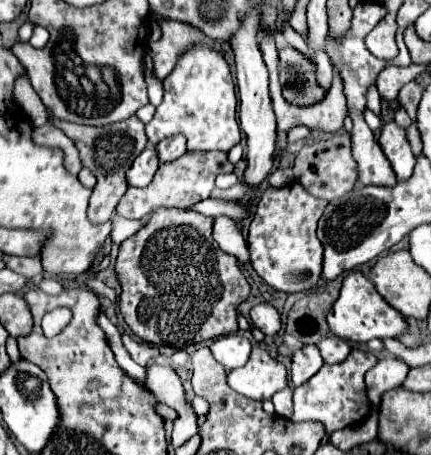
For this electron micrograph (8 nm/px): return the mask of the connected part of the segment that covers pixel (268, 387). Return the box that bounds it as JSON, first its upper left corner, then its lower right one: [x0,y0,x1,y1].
[228,345,288,401]

